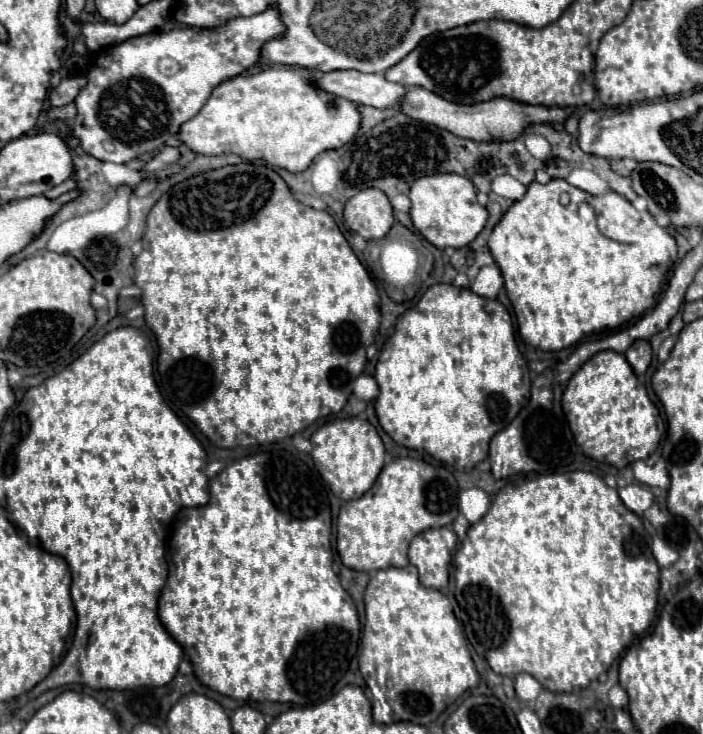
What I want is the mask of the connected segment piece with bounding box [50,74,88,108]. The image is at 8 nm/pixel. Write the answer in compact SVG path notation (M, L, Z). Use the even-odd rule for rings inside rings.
M84 74L80 76L68 76L64 78L52 92L50 92L50 104L54 108L60 108L60 106L66 106L70 102L74 102L74 98L78 96L78 92L86 86L88 78Z

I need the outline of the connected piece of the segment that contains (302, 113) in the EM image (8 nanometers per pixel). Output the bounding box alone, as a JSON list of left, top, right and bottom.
[178,66,360,172]

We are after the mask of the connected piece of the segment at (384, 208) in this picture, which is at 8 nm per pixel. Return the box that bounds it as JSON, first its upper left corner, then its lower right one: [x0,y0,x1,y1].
[344,188,394,240]

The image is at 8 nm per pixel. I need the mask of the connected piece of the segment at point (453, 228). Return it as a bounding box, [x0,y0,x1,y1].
[408,174,488,248]

